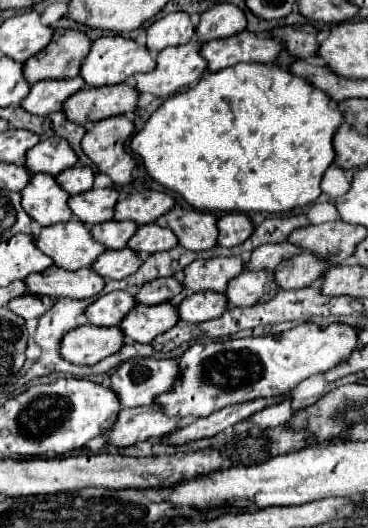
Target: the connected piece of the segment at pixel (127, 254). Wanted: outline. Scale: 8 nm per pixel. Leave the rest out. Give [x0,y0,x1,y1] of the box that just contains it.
[92,248,142,280]

